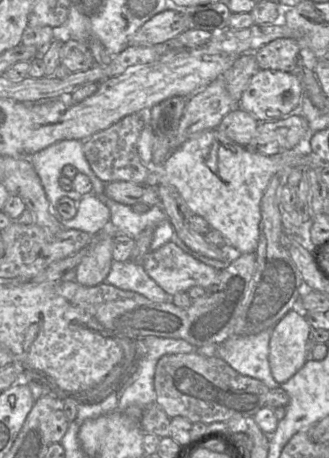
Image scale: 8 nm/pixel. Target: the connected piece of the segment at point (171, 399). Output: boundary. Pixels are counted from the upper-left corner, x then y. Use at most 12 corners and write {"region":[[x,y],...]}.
{"region":[[217,355],[161,357],[155,403],[205,424],[253,417],[270,390]]}

